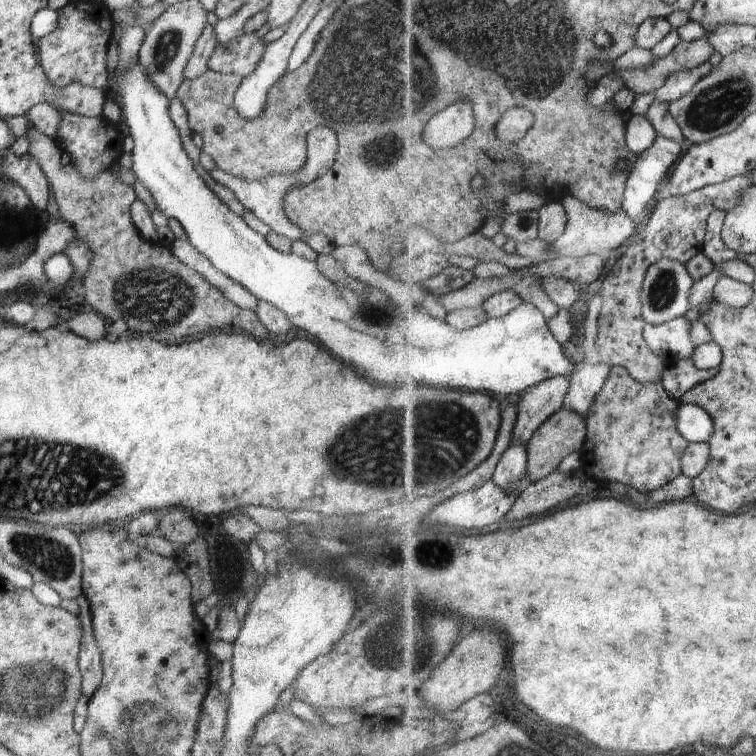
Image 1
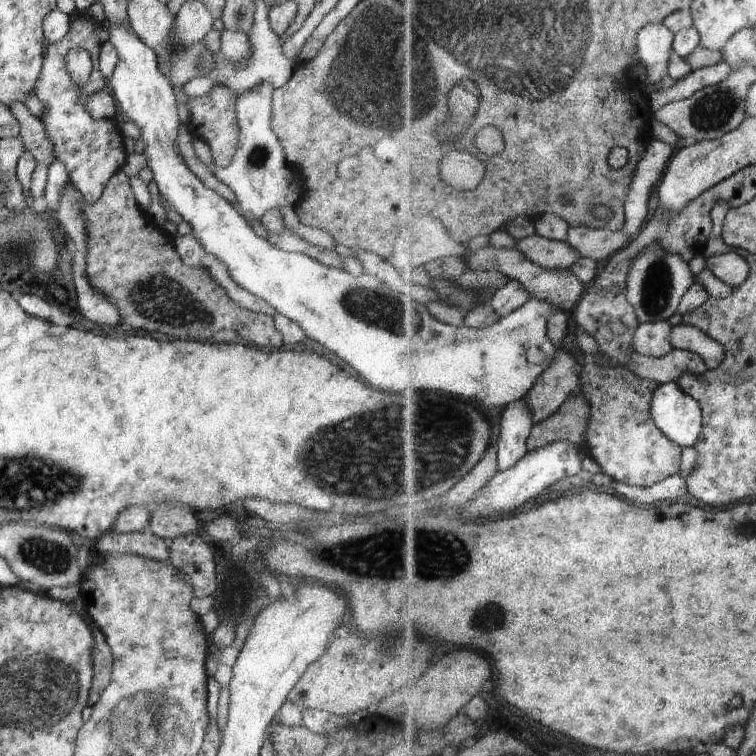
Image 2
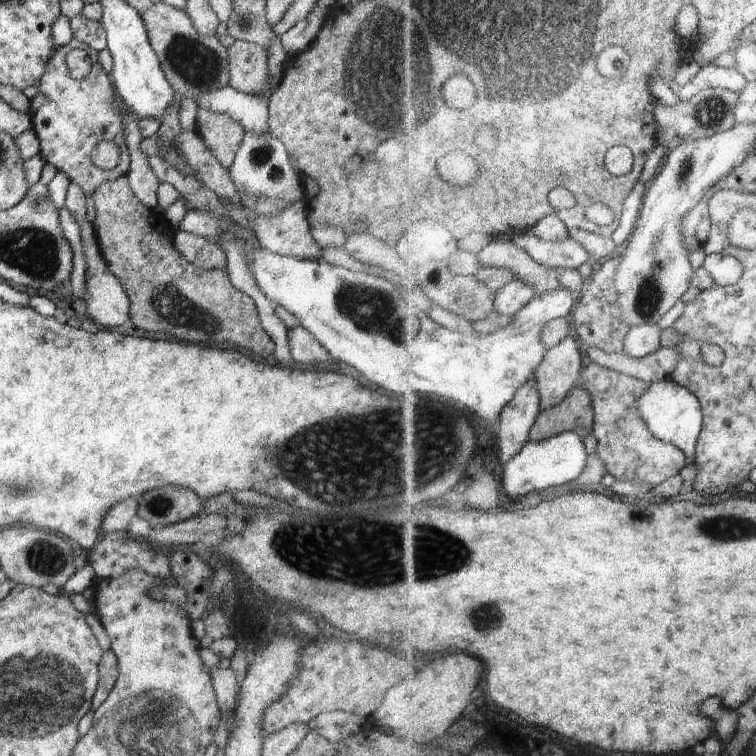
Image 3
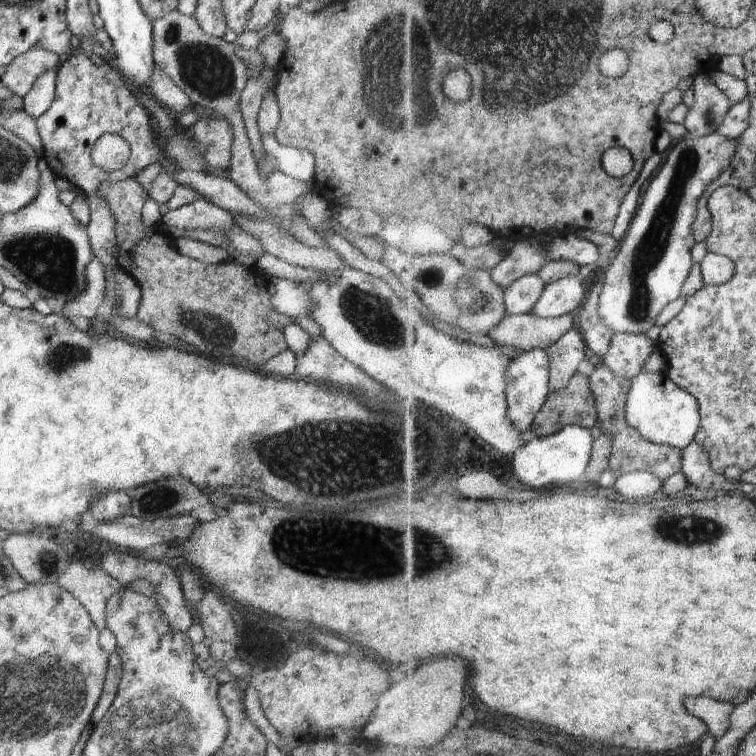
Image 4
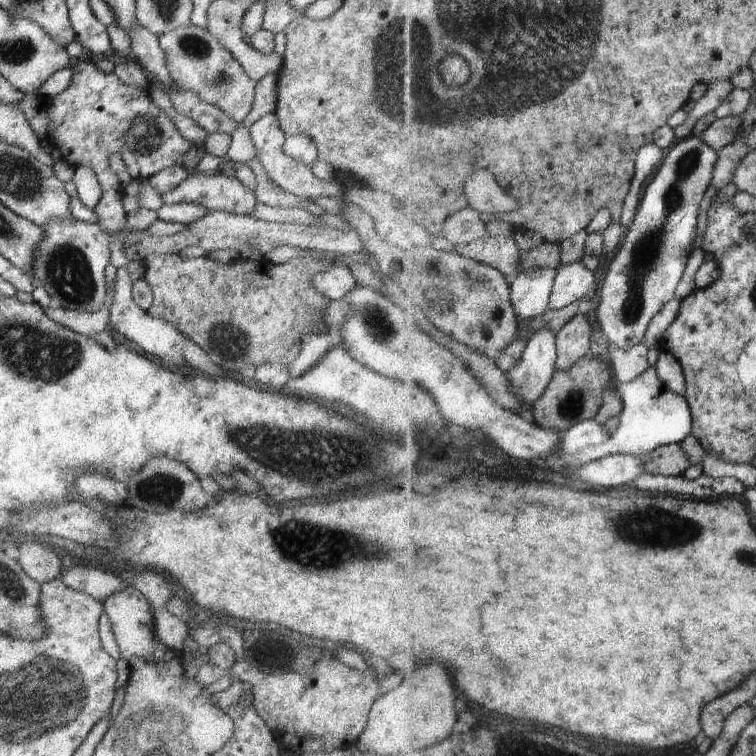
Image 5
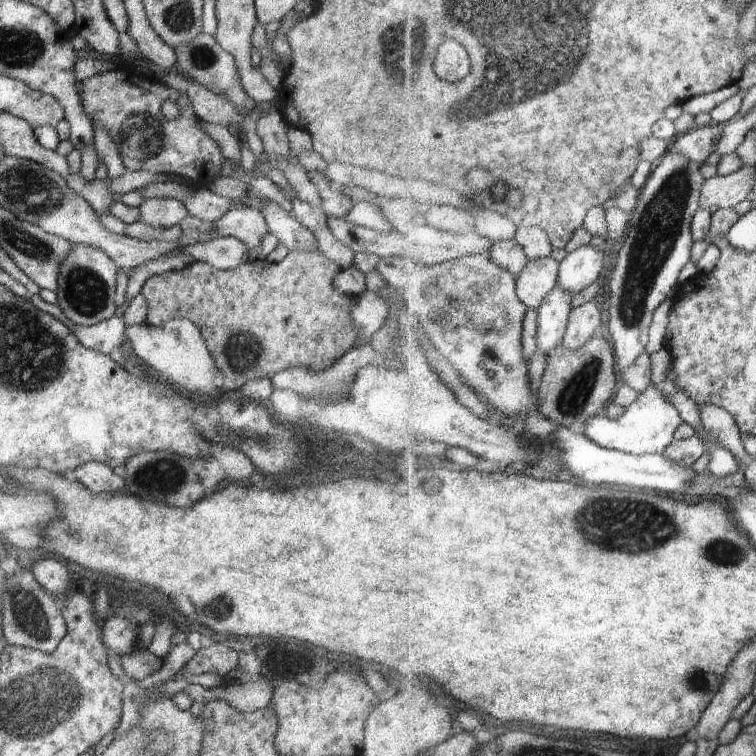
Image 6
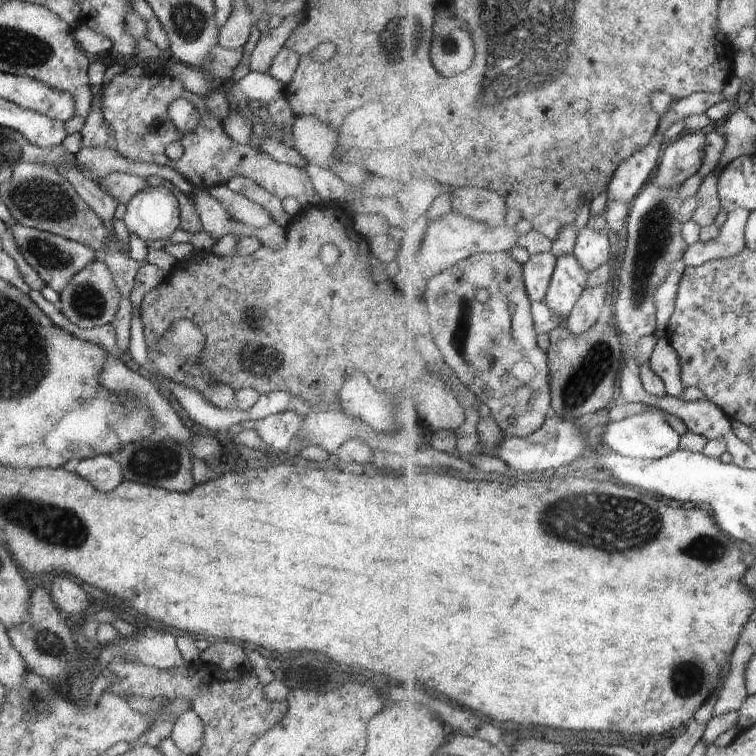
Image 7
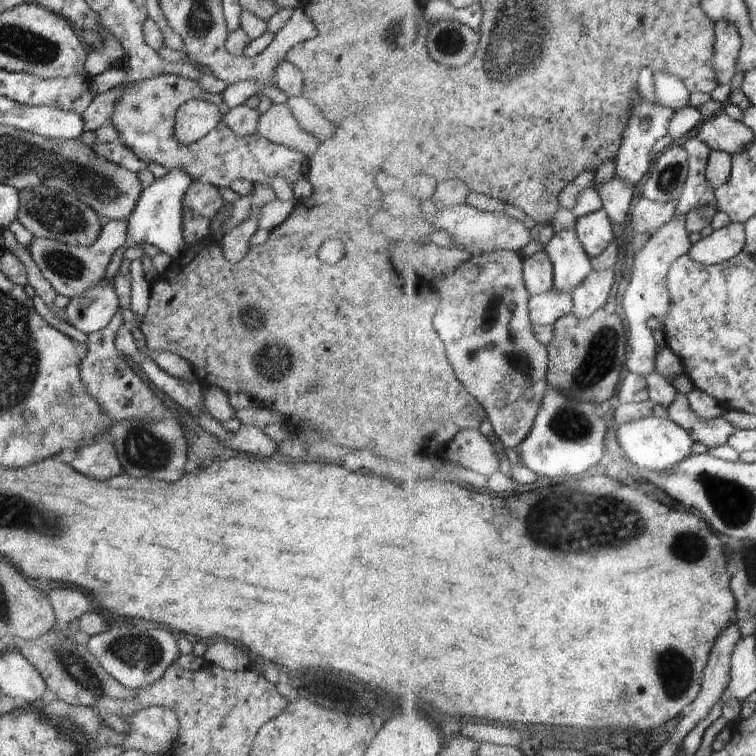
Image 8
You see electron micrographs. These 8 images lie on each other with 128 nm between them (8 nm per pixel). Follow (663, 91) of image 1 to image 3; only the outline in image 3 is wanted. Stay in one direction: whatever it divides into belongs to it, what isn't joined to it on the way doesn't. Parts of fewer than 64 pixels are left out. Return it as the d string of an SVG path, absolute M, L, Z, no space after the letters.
M707 65L687 85L681 88L679 98L682 102L690 102L700 92L736 92L742 94L749 86L746 76L736 68L724 68Z

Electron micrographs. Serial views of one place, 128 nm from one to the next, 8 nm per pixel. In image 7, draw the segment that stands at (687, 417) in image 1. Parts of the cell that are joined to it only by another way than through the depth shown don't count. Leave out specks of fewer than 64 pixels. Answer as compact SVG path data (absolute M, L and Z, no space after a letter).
M650 405L641 407L634 416L624 420L610 420L603 438L606 446L620 454L639 459L660 459L680 449L683 436L672 426L664 409Z

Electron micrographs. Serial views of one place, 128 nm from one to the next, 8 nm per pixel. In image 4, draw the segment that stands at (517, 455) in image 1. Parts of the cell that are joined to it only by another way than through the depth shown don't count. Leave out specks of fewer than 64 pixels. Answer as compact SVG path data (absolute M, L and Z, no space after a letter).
M537 348L531 351L522 352L514 359L508 372L508 401L509 415L514 424L522 431L531 430L535 425L542 407L548 402L552 380L551 356L547 349Z

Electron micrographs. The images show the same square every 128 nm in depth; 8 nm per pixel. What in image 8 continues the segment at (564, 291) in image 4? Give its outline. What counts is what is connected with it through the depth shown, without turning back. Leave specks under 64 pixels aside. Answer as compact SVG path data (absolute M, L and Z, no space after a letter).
M604 208L588 216L580 217L576 226L580 240L591 259L599 257L614 244L618 229Z

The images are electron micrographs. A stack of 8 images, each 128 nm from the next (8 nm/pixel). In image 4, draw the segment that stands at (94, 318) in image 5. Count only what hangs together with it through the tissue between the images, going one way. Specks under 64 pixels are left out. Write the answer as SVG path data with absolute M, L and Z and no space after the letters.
M93 257L90 264L86 266L86 290L80 296L76 296L74 300L68 300L59 315L69 321L73 316L92 321L98 316L98 308L107 300L107 288L106 268L98 258Z

